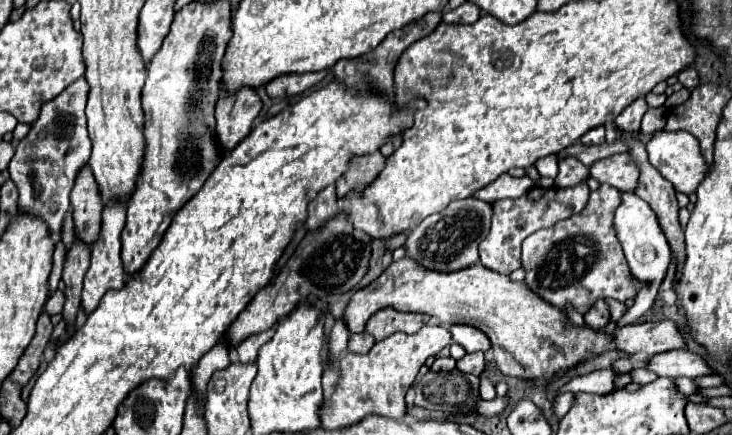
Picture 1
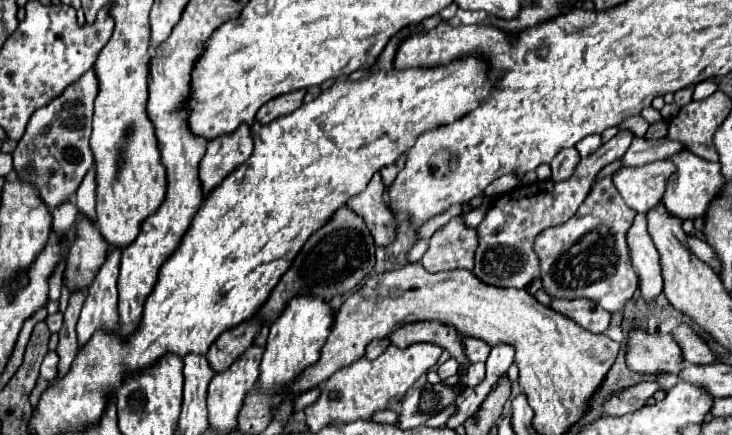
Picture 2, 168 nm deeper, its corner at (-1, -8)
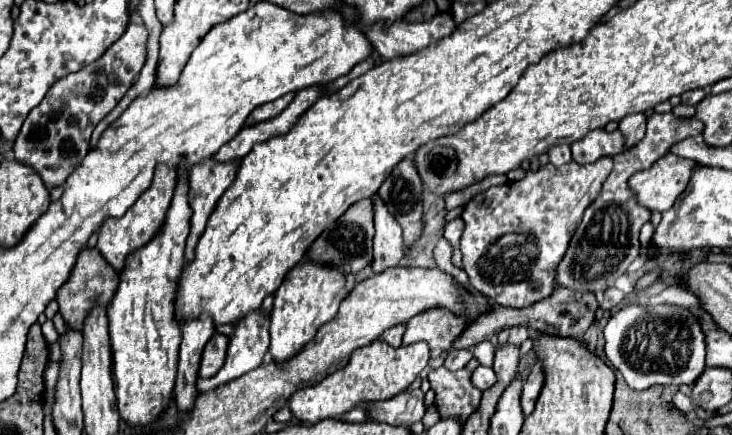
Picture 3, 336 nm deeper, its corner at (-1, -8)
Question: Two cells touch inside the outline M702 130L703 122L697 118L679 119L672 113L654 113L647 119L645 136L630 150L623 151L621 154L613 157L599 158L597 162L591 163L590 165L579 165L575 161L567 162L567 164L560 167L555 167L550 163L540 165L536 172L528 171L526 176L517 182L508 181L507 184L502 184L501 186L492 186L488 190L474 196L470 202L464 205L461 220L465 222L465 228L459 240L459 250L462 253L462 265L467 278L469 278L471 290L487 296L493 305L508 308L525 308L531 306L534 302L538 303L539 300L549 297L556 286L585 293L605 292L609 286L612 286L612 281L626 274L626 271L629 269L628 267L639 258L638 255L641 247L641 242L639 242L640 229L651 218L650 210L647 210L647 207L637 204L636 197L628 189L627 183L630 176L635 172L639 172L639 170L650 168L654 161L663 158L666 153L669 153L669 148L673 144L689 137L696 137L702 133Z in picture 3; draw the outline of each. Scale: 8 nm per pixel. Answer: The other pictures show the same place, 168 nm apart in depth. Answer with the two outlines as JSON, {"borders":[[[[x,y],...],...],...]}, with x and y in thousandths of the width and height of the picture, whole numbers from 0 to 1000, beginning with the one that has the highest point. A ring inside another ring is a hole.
{"borders":[[[[893,260],[884,274],[881,313],[861,345],[837,359],[837,389],[822,423],[817,453],[801,476],[792,517],[787,522],[777,566],[760,614],[760,657],[777,667],[814,674],[827,671],[837,644],[855,630],[858,614],[873,593],[877,517],[888,508],[884,476],[874,474],[858,434],[861,405],[883,391],[892,372],[914,352],[914,340],[941,315],[951,315],[960,299],[952,271],[928,274],[918,260]]],[[[837,361],[818,363],[816,372],[807,375],[806,379],[791,379],[790,372],[779,370],[770,382],[758,384],[747,375],[738,379],[732,395],[721,393],[719,405],[706,418],[694,416],[693,423],[686,423],[684,428],[672,428],[667,432],[667,437],[648,451],[642,464],[634,471],[630,506],[635,510],[635,524],[627,552],[627,575],[631,582],[631,609],[638,639],[641,639],[643,667],[658,674],[660,680],[665,680],[673,701],[694,708],[717,708],[725,703],[730,694],[735,697],[736,690],[750,683],[760,660],[760,614],[762,614],[762,605],[768,600],[768,591],[777,566],[779,549],[781,549],[787,522],[792,517],[795,508],[801,476],[817,453],[817,444],[820,444],[822,434],[822,423],[828,409],[831,409],[836,389]]]]}

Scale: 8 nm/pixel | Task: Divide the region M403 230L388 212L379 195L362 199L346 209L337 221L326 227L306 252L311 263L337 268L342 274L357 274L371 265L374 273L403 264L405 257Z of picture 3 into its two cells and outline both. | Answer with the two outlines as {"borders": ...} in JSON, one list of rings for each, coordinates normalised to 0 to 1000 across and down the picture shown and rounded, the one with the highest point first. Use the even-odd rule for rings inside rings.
{"borders":[[[[518,448],[507,453],[512,540],[510,549],[510,600],[507,621],[519,628],[551,607],[553,563],[551,529],[544,508],[530,487]]],[[[495,457],[473,480],[460,508],[445,522],[418,579],[425,605],[460,616],[467,630],[488,630],[510,600],[510,549],[512,540],[508,457]]]]}

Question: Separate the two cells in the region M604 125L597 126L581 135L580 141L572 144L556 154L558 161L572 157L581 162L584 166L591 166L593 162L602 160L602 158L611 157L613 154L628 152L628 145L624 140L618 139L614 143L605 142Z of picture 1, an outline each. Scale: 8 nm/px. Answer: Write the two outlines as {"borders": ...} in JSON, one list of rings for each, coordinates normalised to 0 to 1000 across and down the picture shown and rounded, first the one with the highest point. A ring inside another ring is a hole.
{"borders":[[[[825,287],[816,290],[801,303],[801,308],[794,310],[792,326],[794,331],[801,333],[817,333],[827,329],[827,294]]],[[[844,320],[839,329],[817,331],[817,333],[801,333],[794,331],[792,324],[781,331],[760,354],[762,370],[766,366],[781,361],[794,372],[798,382],[807,382],[810,372],[822,368],[822,363],[835,361],[837,354],[858,349],[858,333],[852,322]]]]}

